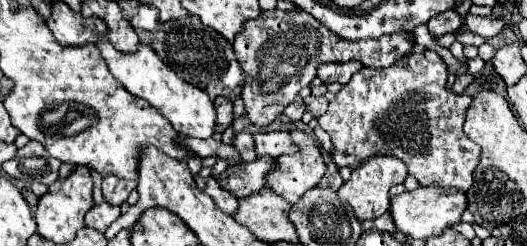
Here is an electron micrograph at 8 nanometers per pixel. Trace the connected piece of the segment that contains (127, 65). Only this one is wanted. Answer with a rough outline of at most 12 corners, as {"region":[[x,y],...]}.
{"region":[[97,47],[111,75],[171,121],[209,139],[209,95],[173,73],[151,47]]}

